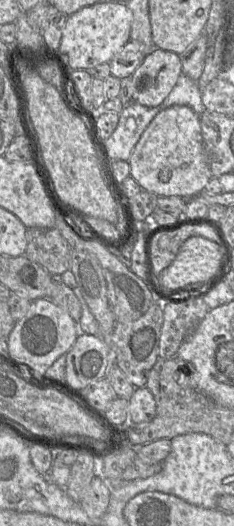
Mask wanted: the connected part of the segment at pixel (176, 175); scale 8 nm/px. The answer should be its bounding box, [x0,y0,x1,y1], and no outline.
[128,105,213,196]

